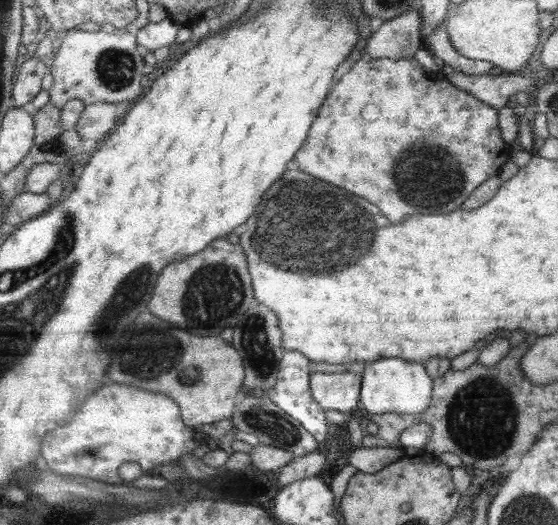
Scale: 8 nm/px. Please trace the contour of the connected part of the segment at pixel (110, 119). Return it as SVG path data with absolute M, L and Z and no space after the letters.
M95 102L94 104L85 106L75 128L79 132L82 140L91 140L99 145L108 135L111 134L113 128L117 125L118 120L116 103Z

